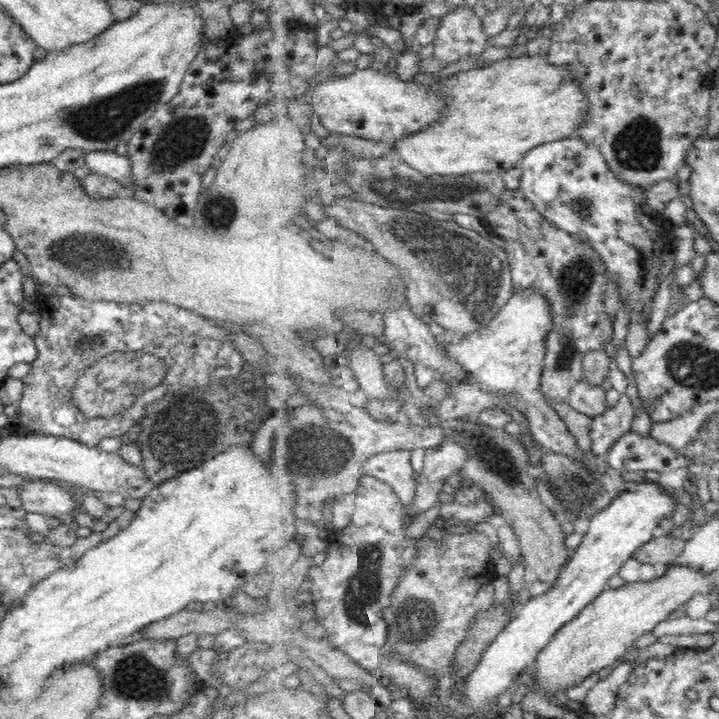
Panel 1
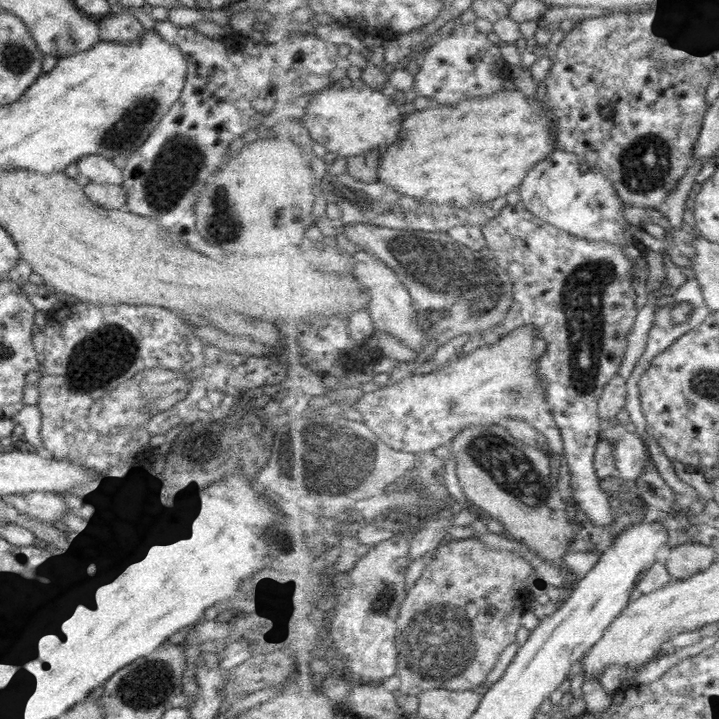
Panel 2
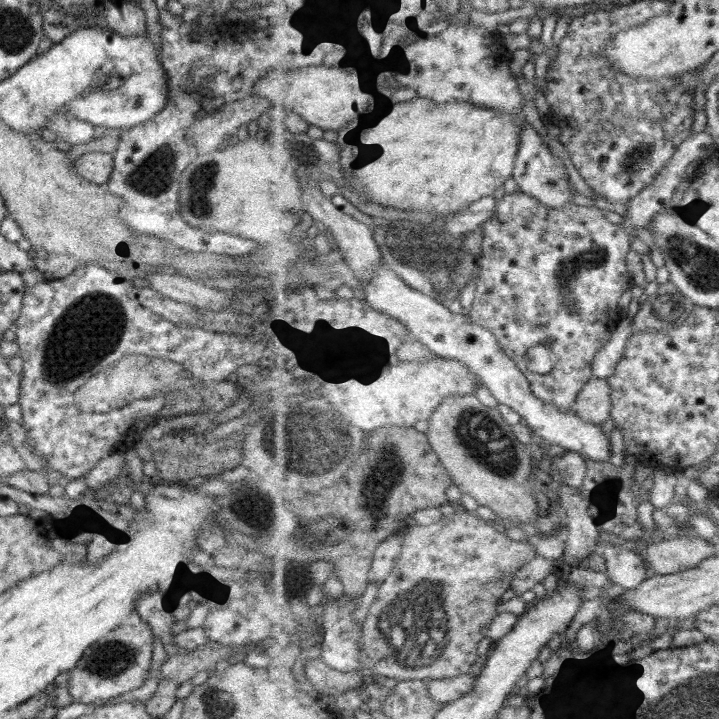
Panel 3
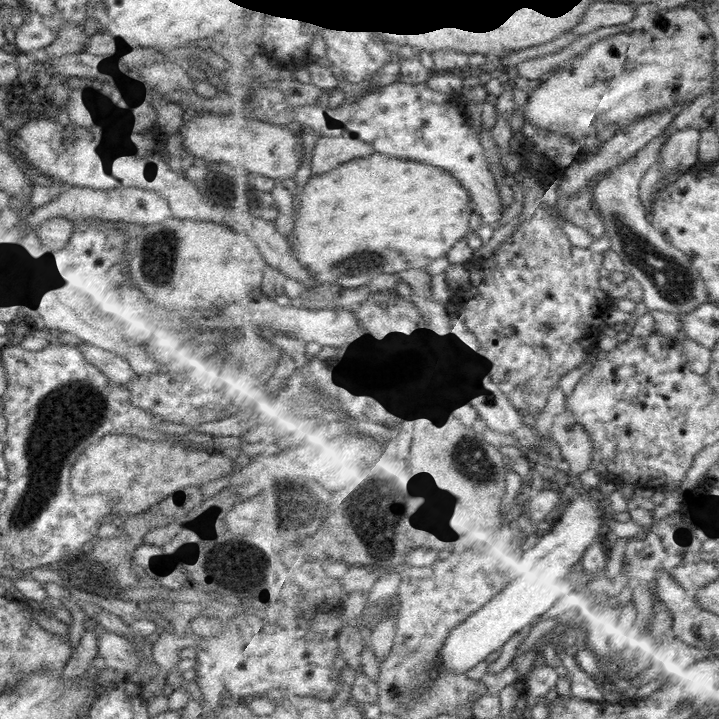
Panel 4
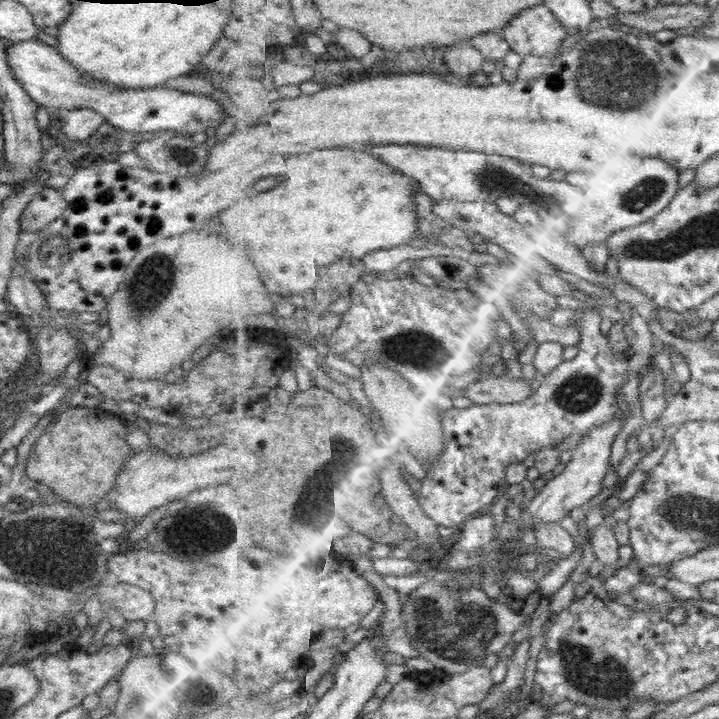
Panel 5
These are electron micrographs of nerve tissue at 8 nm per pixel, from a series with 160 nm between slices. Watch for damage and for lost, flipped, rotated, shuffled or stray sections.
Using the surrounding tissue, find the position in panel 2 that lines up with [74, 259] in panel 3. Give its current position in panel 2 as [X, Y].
[85, 284]

